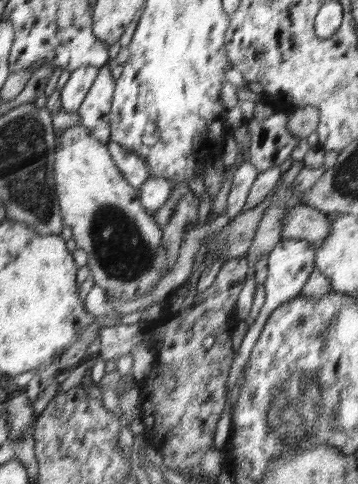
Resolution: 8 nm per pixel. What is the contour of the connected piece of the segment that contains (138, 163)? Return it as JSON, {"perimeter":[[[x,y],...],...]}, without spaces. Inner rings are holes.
{"perimeter":[[[111,140],[106,146],[109,154],[113,156],[113,162],[121,169],[121,173],[129,181],[130,186],[139,189],[143,182],[146,182],[150,177],[149,170],[146,169],[140,155],[129,153],[120,144]]]}

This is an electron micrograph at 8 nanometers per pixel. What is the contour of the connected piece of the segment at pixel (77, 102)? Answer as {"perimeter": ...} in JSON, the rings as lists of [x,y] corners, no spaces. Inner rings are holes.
{"perimeter":[[[81,66],[71,72],[66,85],[60,91],[60,102],[64,111],[78,111],[98,71],[97,66]]]}

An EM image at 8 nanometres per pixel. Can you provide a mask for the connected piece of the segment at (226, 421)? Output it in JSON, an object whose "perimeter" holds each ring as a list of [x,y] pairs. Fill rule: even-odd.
{"perimeter":[[[302,239],[279,240],[276,243],[276,246],[274,246],[274,248],[269,252],[267,279],[263,286],[265,288],[265,303],[262,305],[259,314],[254,318],[254,321],[250,324],[250,327],[245,334],[242,343],[240,344],[240,348],[238,348],[238,351],[235,353],[235,357],[233,358],[232,368],[230,368],[230,372],[226,381],[226,404],[224,404],[224,410],[222,410],[222,414],[220,414],[218,426],[216,426],[216,432],[214,433],[214,438],[212,441],[212,447],[215,449],[222,450],[230,435],[232,417],[232,389],[234,386],[236,386],[236,382],[238,382],[240,375],[242,375],[242,367],[247,364],[252,347],[254,346],[254,343],[256,342],[256,339],[258,338],[266,319],[270,316],[270,313],[273,310],[276,310],[276,308],[279,307],[279,305],[299,296],[301,293],[300,290],[304,288],[304,285],[306,282],[308,282],[308,277],[311,275],[311,272],[314,269],[314,257],[315,250],[313,248],[313,243],[309,240]]]}

